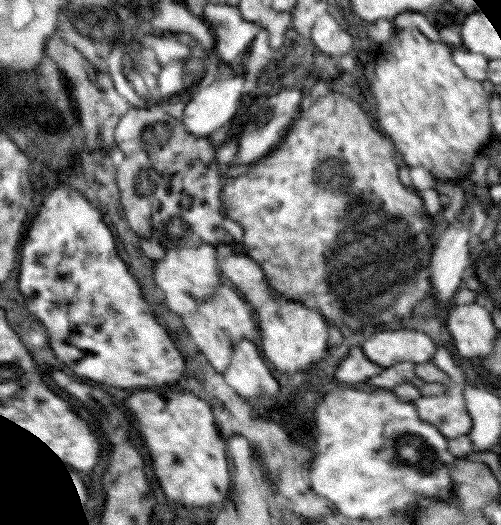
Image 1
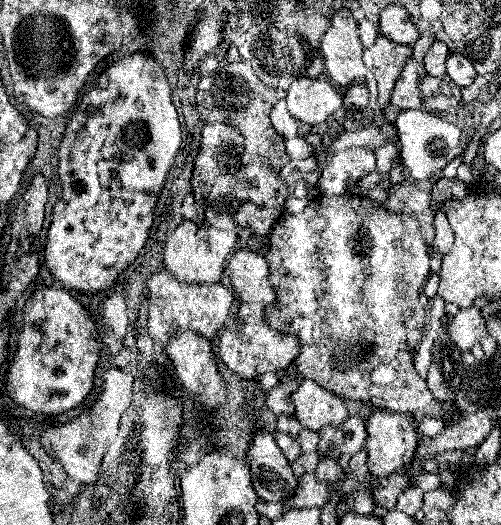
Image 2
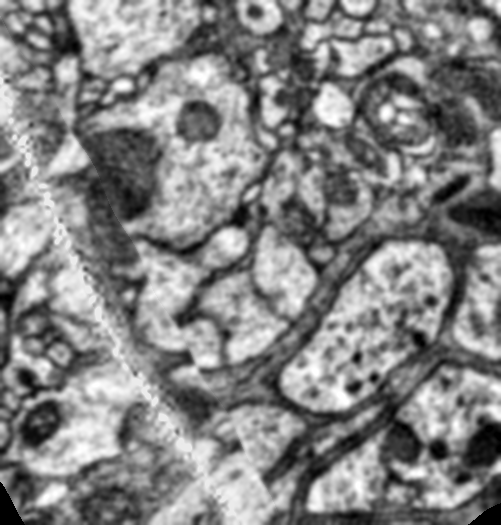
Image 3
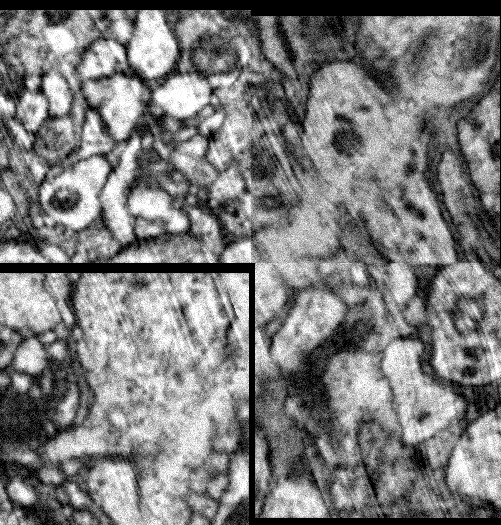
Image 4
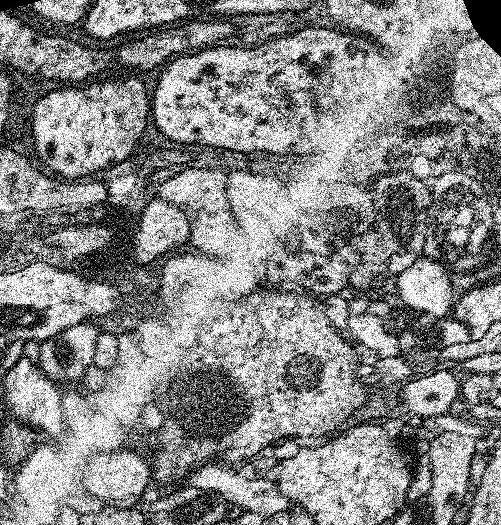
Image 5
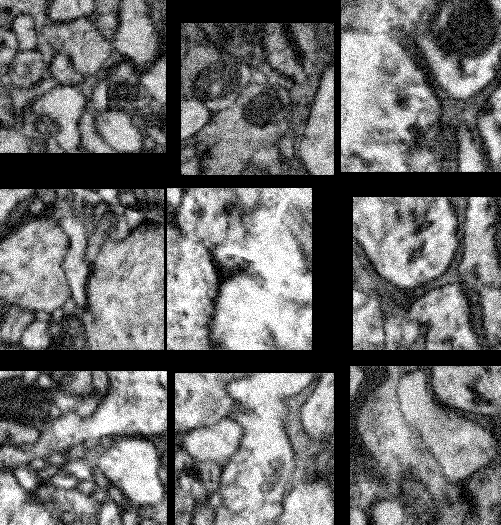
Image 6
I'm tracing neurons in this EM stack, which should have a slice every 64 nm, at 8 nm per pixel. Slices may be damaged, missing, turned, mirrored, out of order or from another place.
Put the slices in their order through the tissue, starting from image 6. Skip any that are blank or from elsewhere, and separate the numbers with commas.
6, 4, 2, 5, 3, 1

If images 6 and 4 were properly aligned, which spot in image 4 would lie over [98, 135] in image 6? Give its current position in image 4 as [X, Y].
[118, 202]

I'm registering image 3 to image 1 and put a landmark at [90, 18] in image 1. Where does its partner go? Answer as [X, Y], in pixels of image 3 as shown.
[464, 125]

